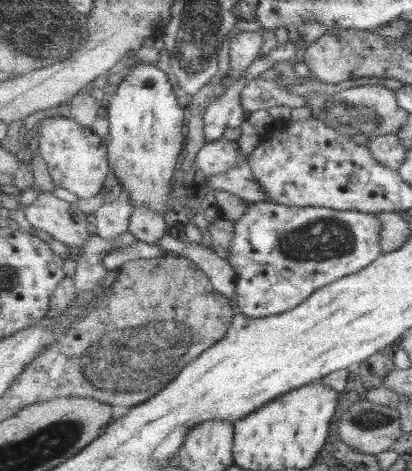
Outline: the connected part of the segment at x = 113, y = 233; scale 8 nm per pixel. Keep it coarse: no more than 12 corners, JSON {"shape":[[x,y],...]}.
{"shape":[[124,189],[95,215],[95,234],[106,240],[129,231],[136,205]]}

